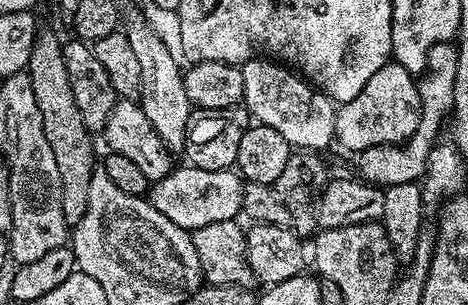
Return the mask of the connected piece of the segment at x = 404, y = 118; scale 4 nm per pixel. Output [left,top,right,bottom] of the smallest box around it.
[335,60,421,152]

